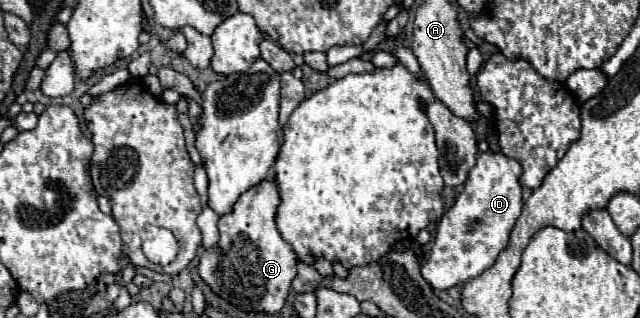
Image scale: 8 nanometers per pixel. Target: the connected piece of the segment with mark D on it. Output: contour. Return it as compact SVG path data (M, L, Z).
M479 153L475 167L469 171L465 189L455 205L441 217L431 247L431 257L421 267L425 281L433 289L449 289L473 277L479 277L493 265L501 249L509 243L511 229L521 215L521 165L501 153Z

